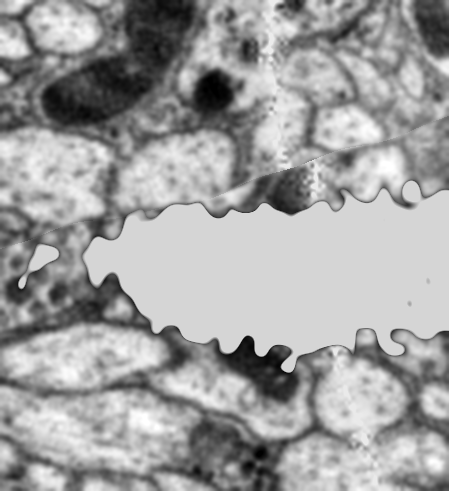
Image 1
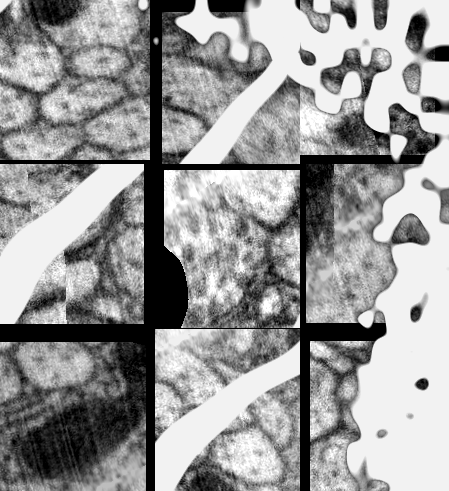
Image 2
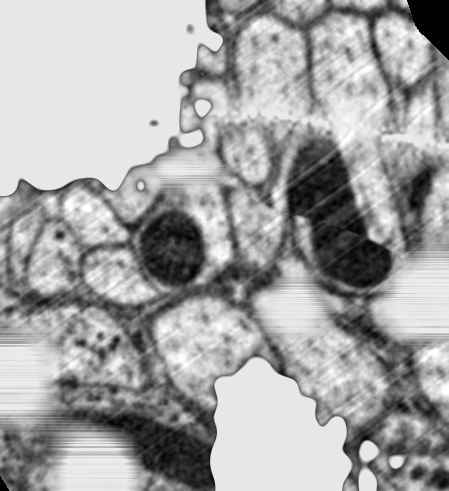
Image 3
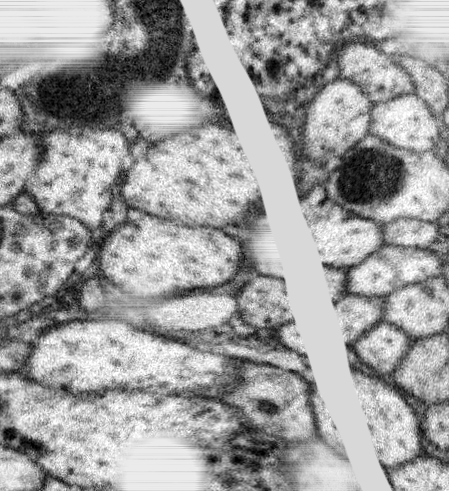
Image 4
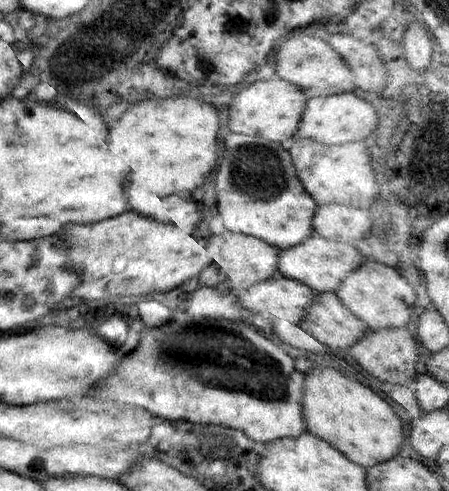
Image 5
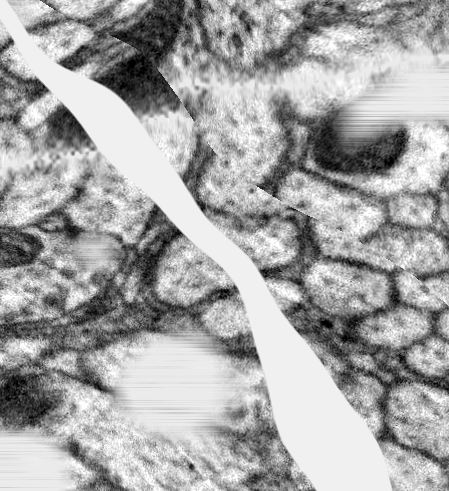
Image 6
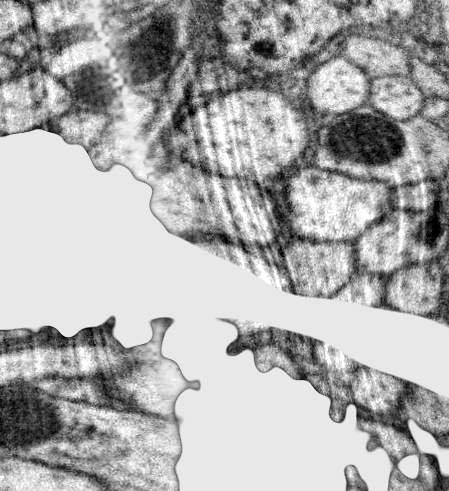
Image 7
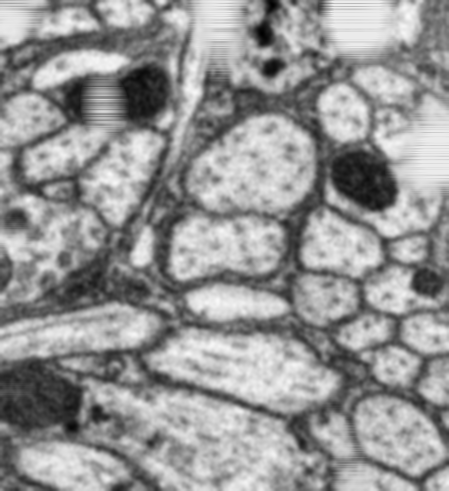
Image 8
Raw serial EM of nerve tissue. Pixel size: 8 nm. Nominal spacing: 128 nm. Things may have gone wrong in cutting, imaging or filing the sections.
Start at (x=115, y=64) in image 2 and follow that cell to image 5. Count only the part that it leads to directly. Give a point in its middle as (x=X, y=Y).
(x=339, y=224)

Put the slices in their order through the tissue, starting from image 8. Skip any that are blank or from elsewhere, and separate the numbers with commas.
8, 7, 6, 4, 2, 1, 5, 3

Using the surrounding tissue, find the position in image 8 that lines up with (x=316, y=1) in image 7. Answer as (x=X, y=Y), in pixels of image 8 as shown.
(x=313, y=23)

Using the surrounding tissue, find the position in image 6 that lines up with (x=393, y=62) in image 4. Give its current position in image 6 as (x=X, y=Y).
(x=373, y=36)

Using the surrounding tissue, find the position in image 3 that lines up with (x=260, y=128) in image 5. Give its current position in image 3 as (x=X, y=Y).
(x=131, y=263)

